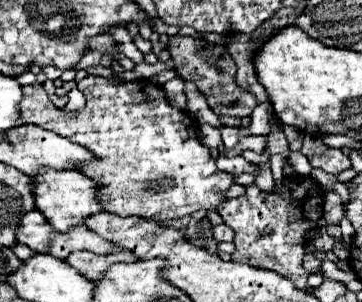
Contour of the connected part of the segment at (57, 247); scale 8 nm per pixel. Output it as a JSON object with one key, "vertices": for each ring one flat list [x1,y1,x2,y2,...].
{"vertices":[[38,209,28,211,16,231,16,239,22,245,28,245,36,253,48,253,58,259,66,259,70,253,86,249,96,255,106,255,110,251,110,241,98,237,94,231,86,229,84,225,76,225,66,233,54,231]]}

